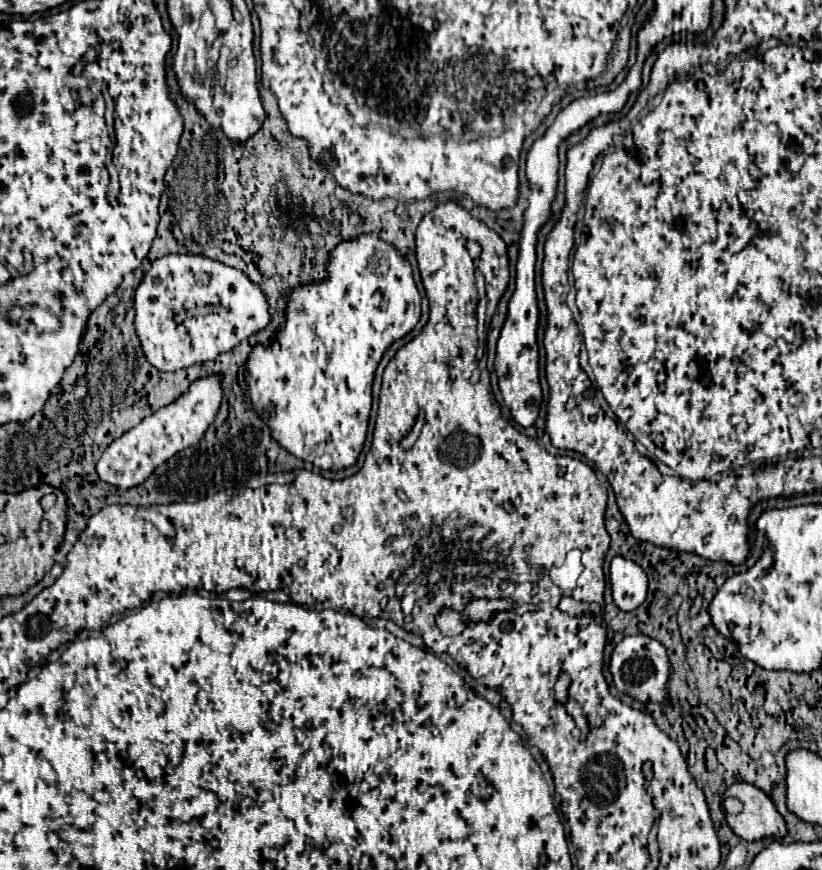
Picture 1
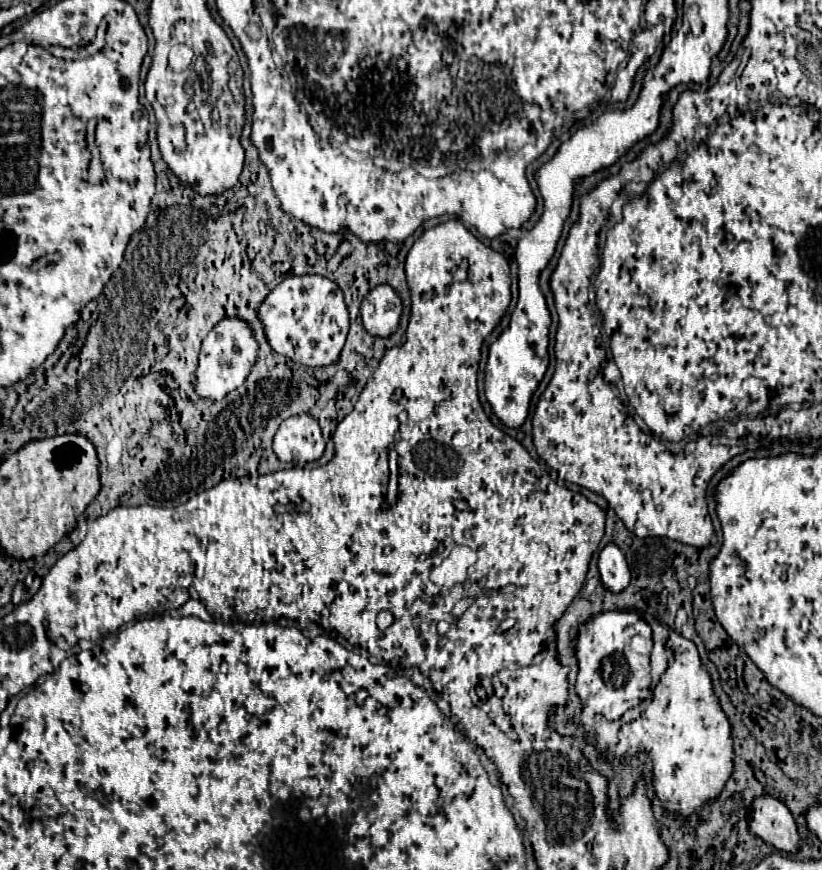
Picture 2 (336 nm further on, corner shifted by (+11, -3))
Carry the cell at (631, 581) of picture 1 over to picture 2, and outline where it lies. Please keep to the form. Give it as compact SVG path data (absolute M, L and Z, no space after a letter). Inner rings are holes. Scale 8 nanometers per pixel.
M608 544L598 558L598 570L604 588L610 592L622 592L630 584L630 568L624 554L616 544Z

